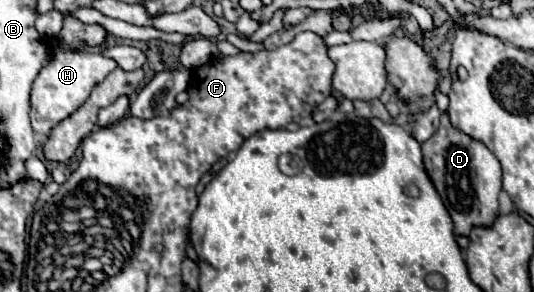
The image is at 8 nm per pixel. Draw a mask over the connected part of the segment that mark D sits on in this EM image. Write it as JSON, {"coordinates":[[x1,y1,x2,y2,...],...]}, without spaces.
{"coordinates":[[448,113,440,115,438,131,422,143,426,171,438,189,452,221,456,235,468,235,474,225,492,225,498,215,498,193,502,189,500,161,478,139,452,127]]}

